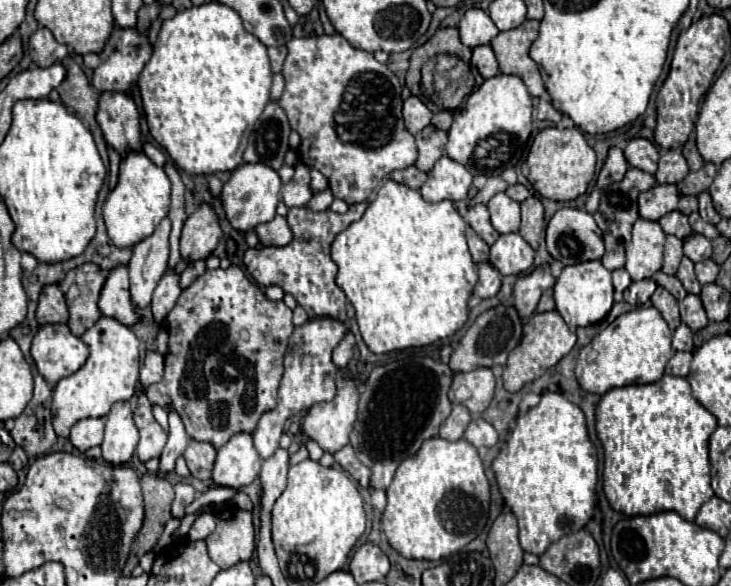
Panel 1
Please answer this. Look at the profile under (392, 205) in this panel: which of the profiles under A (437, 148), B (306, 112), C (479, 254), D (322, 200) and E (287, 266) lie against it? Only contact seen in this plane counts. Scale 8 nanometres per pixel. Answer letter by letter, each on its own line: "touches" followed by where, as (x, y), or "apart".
A: apart
B: touches (379, 188)
C: touches (468, 246)
D: apart
E: touches (330, 250)

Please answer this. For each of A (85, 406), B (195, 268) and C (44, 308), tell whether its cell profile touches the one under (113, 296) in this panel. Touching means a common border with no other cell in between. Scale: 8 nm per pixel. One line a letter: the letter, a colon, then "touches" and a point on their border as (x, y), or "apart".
A: touches (116, 319)
B: apart
C: apart

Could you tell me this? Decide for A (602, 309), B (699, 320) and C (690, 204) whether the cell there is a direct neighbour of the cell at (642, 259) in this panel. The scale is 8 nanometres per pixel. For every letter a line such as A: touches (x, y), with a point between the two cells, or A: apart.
A: apart
B: apart
C: apart

